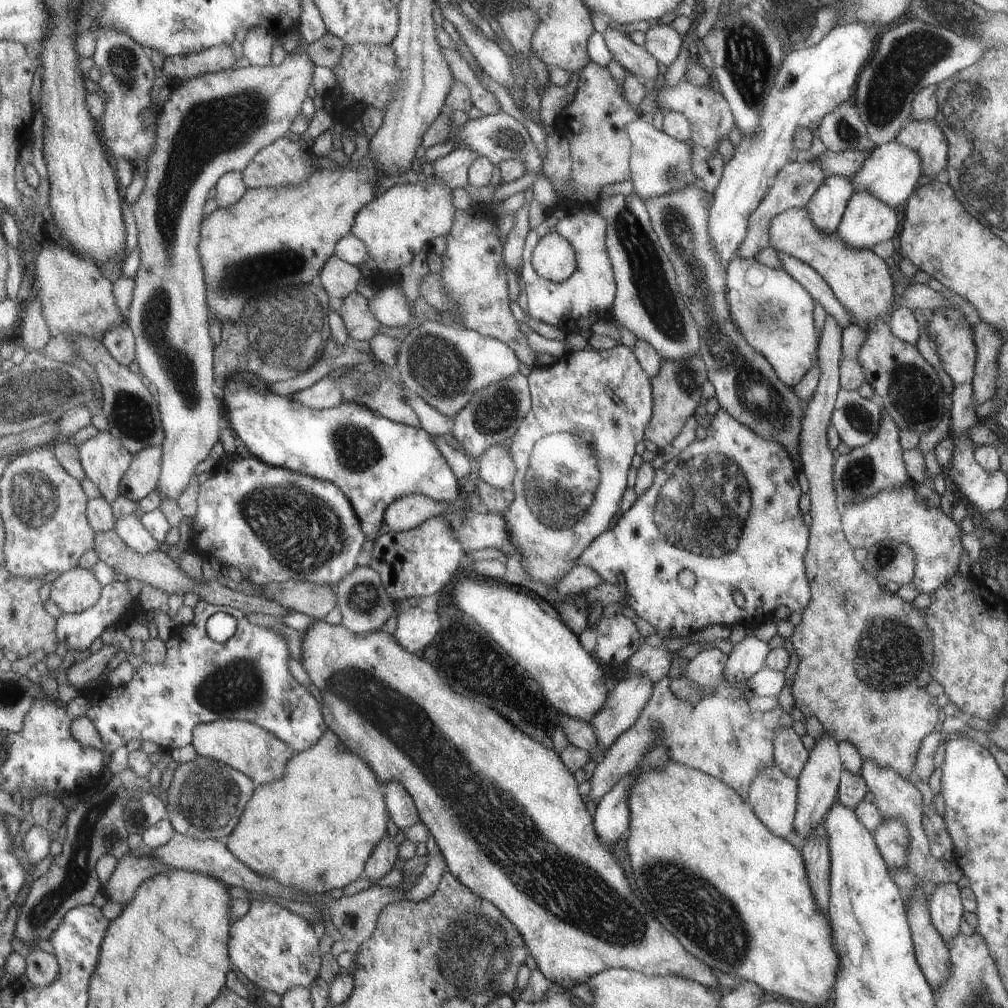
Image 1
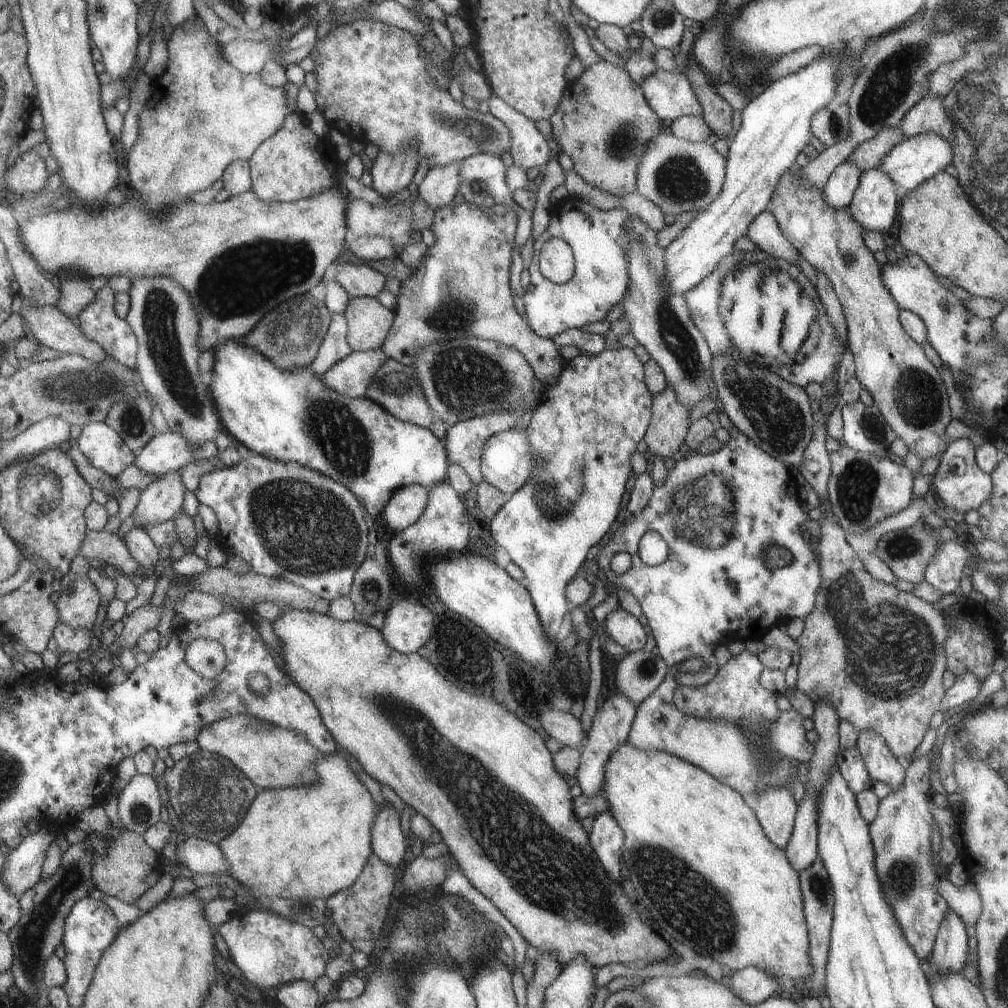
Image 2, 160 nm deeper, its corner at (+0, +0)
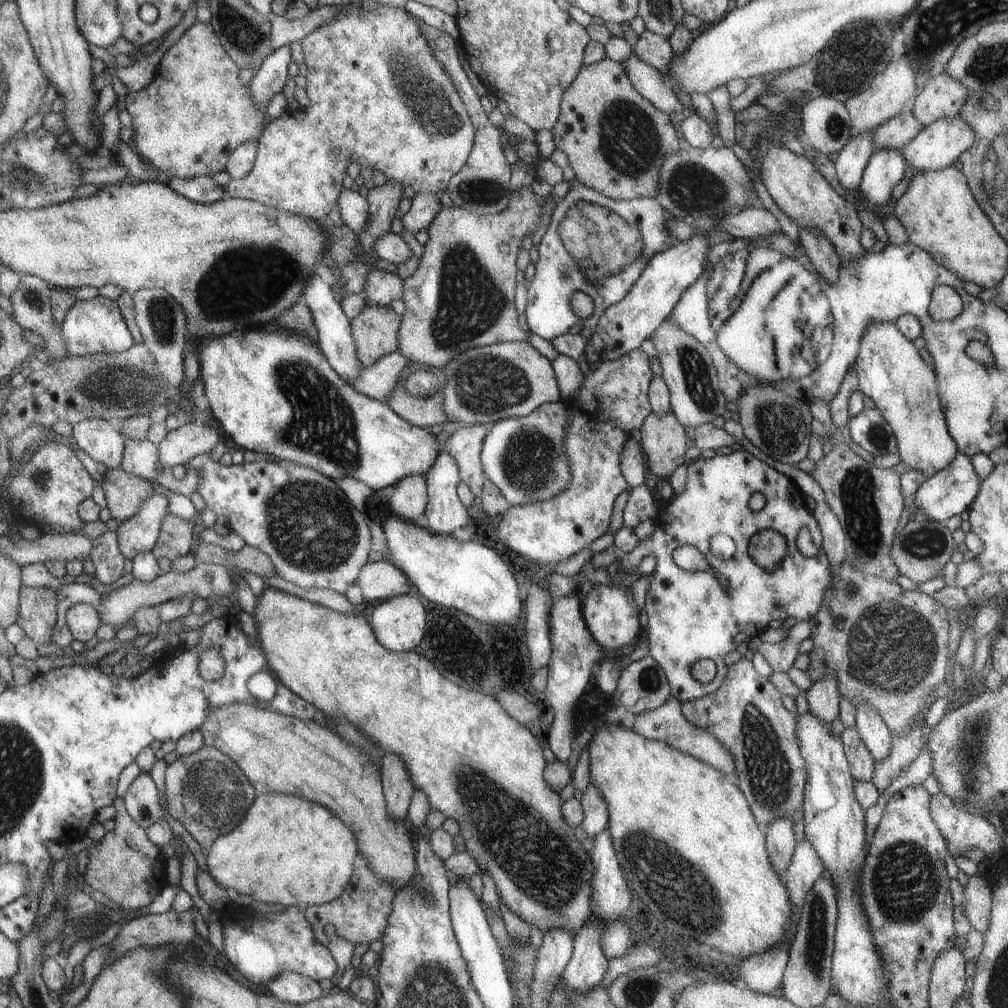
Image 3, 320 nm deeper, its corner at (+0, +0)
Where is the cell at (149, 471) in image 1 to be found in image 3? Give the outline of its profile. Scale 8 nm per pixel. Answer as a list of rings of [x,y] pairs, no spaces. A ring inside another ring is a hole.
[[[186,423],[172,430],[159,443],[160,459],[164,468],[171,469],[177,464],[185,465],[189,458],[205,454],[217,444],[219,434],[212,424]]]

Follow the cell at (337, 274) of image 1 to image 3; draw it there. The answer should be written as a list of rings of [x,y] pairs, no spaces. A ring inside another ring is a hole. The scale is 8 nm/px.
[[[373,269],[366,277],[365,288],[362,290],[369,304],[389,305],[391,300],[401,299],[403,281],[396,273]]]

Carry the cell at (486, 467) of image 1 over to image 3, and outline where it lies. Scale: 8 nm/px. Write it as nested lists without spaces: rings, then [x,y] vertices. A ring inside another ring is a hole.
[[[562,400],[541,403],[522,417],[507,417],[489,426],[480,448],[480,463],[485,478],[501,491],[511,505],[546,501],[559,495],[570,480],[570,464],[564,455],[570,414]]]

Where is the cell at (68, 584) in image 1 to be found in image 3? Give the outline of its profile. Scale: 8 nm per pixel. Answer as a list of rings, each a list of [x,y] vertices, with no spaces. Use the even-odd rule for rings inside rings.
[[[89,603],[73,605],[67,610],[65,617],[73,638],[83,644],[95,638],[97,630],[104,624],[98,608]]]

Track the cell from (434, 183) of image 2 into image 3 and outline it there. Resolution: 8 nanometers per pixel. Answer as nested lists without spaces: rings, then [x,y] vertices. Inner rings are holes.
[[[437,193],[414,194],[409,210],[401,217],[405,230],[413,232],[427,230],[433,217],[443,208],[436,198]]]

